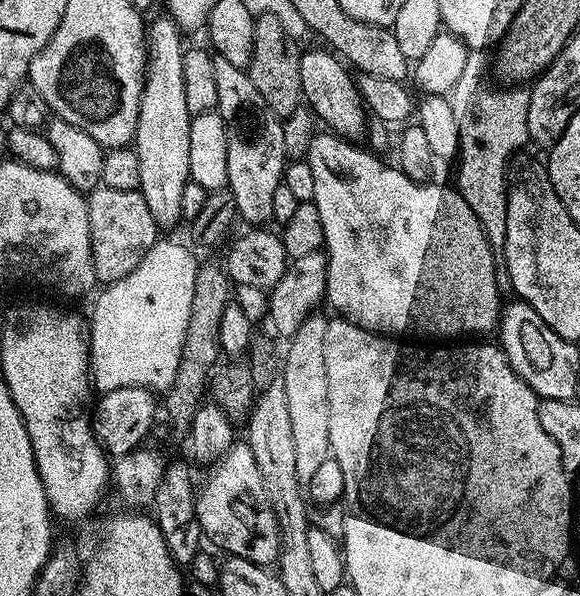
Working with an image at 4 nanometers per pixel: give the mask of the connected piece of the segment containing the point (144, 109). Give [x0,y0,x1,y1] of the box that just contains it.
[132,17,191,229]

